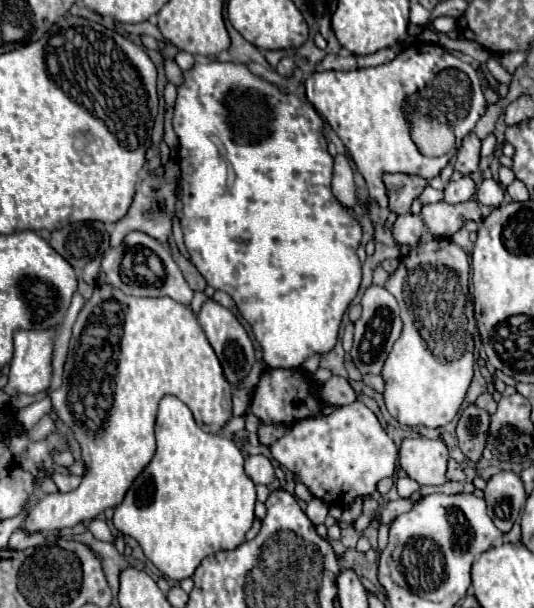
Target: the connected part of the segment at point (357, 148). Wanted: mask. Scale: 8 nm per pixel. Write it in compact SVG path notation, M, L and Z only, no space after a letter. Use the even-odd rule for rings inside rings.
M422 41L412 43L392 61L378 67L354 71L316 71L306 79L306 95L350 151L358 171L368 183L370 197L380 207L388 207L382 183L384 173L392 173L394 169L394 173L420 175L428 181L440 175L442 167L448 163L446 153L454 149L454 134L456 145L460 146L462 139L472 132L476 121L486 111L486 99L482 95L478 73L450 51L444 51L444 47ZM428 87L430 93L438 95L444 113L440 113L438 101L430 101L430 105L416 103L416 111L406 113L404 117L402 105L406 97L412 93L428 93Z

